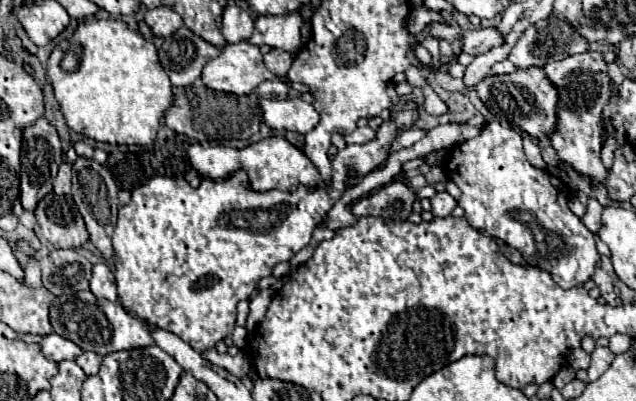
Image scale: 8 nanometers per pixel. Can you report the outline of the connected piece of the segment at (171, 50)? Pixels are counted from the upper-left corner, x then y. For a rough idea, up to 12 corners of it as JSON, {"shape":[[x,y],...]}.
{"shape":[[181,27],[163,41],[159,61],[175,87],[201,77],[219,47]]}

